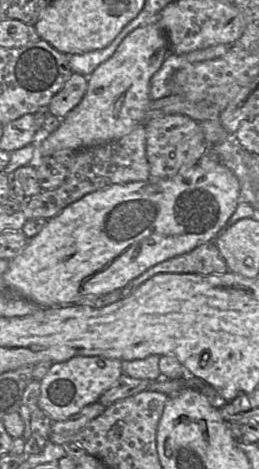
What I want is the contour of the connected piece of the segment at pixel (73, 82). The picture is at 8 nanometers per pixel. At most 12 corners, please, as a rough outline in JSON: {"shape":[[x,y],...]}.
{"shape":[[73,72],[52,97],[50,113],[63,119],[81,102],[88,76]]}

